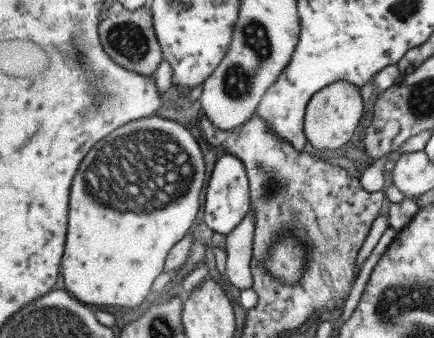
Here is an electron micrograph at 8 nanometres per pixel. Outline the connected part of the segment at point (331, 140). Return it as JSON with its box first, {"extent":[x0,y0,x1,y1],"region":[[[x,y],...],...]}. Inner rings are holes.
{"extent":[303,79,364,151],"region":[[[344,79],[318,90],[305,107],[303,128],[306,139],[315,149],[335,151],[350,143],[354,131],[362,119],[364,100],[361,90]]]}

